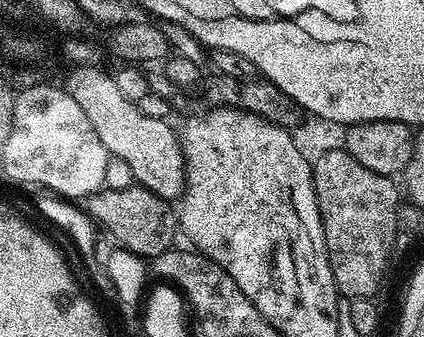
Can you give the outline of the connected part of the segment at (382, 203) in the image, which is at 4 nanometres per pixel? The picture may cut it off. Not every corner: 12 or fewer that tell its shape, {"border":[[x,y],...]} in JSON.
{"border":[[329,151],[313,187],[337,293],[372,299],[394,253],[392,177]]}

